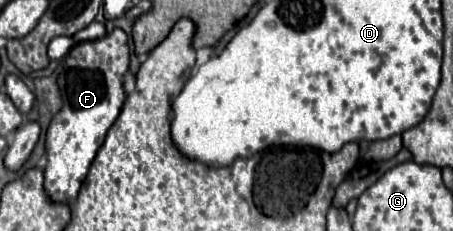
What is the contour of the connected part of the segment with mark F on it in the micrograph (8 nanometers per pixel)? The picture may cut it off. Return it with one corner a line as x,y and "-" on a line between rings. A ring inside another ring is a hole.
113,29
109,35
101,39
83,41
71,47
65,55
63,75
59,77
59,87
63,95
61,111
51,119
45,137
45,153
47,153
47,167
45,175
45,193
53,203
71,203
81,183
103,145
103,139
117,119
123,101
123,75
129,67
129,45
127,35
121,29

